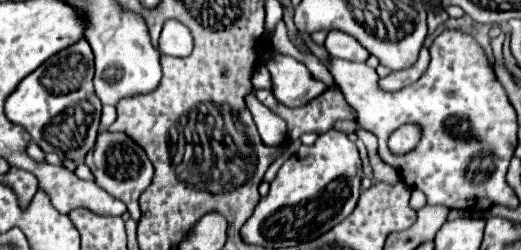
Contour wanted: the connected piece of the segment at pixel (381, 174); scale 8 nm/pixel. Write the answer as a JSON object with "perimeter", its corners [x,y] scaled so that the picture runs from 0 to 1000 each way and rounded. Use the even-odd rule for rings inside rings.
{"perimeter":[[[708,560],[704,584],[708,584],[708,648],[712,648],[712,664],[716,664],[720,720],[724,720],[724,728],[758,736],[758,728],[762,728],[762,688],[724,624],[724,568],[716,576],[716,568]]]}

